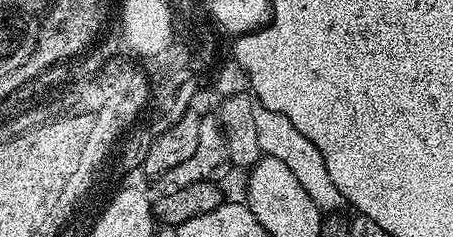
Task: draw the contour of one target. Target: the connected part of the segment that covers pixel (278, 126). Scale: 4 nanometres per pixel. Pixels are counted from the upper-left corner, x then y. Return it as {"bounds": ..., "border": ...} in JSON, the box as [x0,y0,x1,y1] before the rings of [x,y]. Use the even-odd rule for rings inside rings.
{"bounds":[253,103,344,214],"border":[[[255,103],[253,117],[256,121],[256,135],[260,138],[260,150],[263,156],[271,156],[284,162],[292,170],[293,176],[304,186],[304,191],[312,198],[320,212],[323,214],[334,214],[339,211],[338,207],[343,207],[344,201],[340,190],[336,190],[331,176],[328,174],[328,166],[324,166],[324,158],[320,150],[284,114],[276,114],[276,110],[268,110],[264,105]]]}

